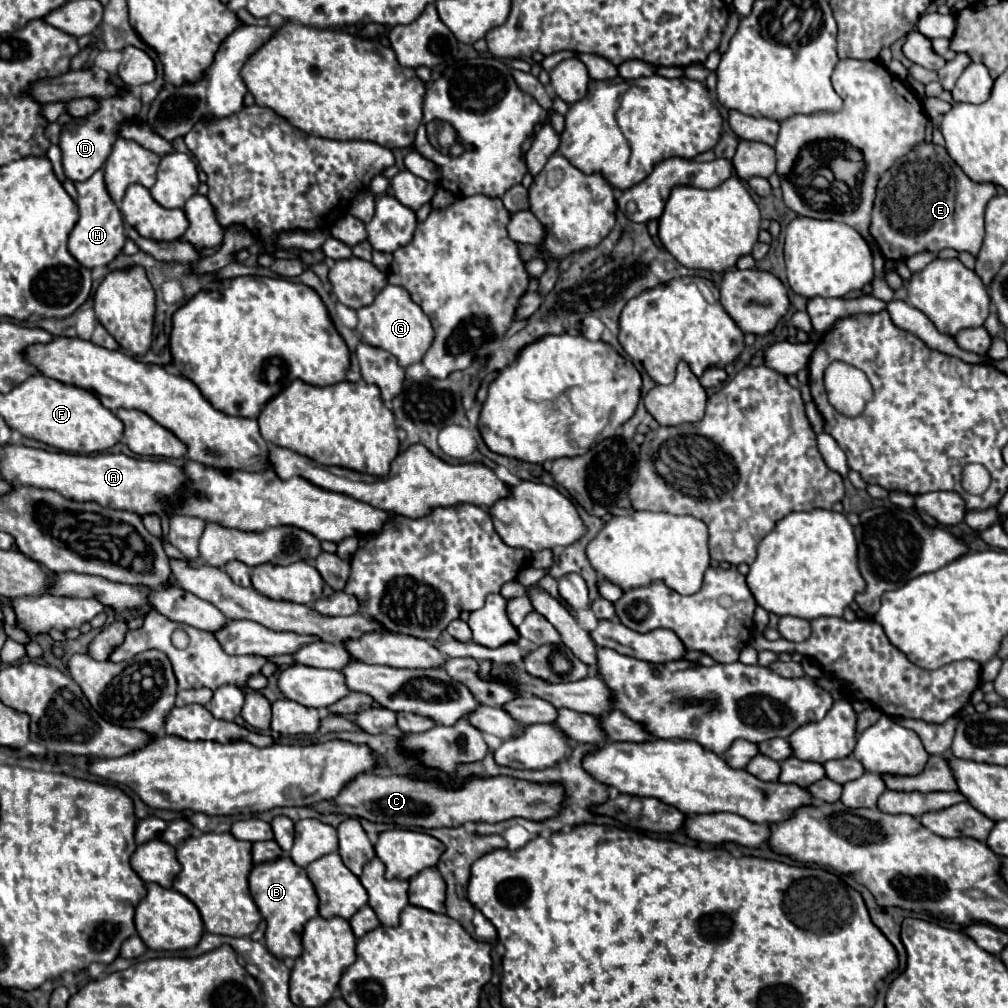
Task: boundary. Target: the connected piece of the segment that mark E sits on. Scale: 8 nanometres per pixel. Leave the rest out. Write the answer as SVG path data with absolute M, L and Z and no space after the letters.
M916 144L878 180L870 234L882 256L892 262L908 260L920 252L938 254L944 248L978 254L984 240L984 208L996 188L988 182L972 182L948 156L944 146Z

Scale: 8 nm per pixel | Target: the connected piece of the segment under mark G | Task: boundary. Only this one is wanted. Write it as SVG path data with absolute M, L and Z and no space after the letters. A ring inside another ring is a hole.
M392 284L384 286L376 296L376 300L370 306L356 310L356 314L358 314L356 332L360 332L362 342L394 354L398 358L398 364L404 368L420 362L434 340L434 330L428 316L402 286Z

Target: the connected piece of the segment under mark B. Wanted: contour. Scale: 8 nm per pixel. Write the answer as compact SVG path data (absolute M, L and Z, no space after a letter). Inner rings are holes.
M278 858L274 862L256 864L250 872L250 894L264 916L266 928L266 948L278 958L298 958L302 952L300 932L304 924L318 914L318 896L314 884L306 876L306 870L292 864L290 858Z

